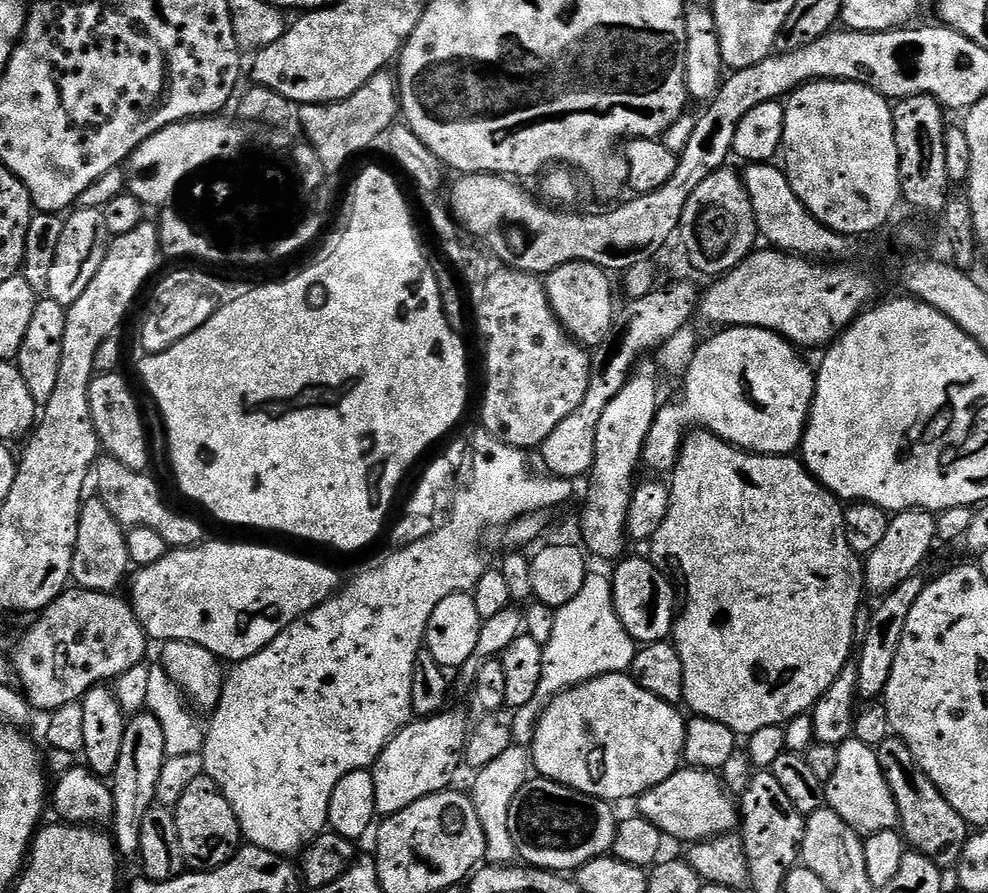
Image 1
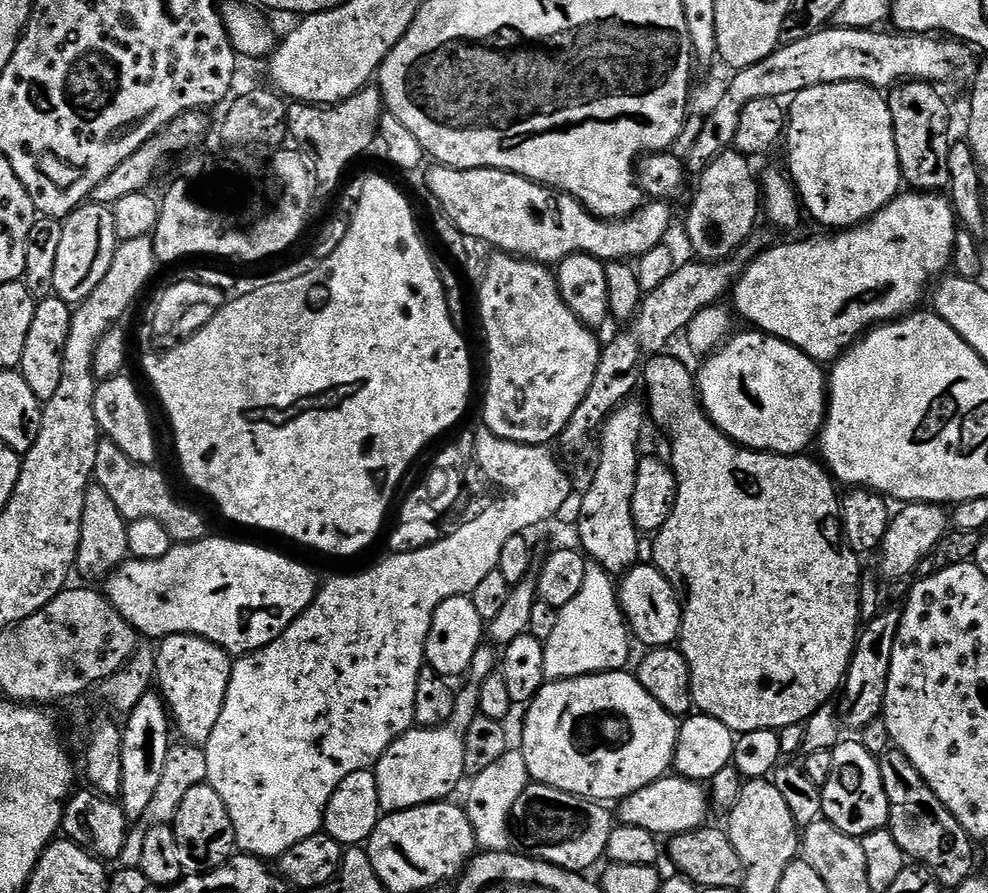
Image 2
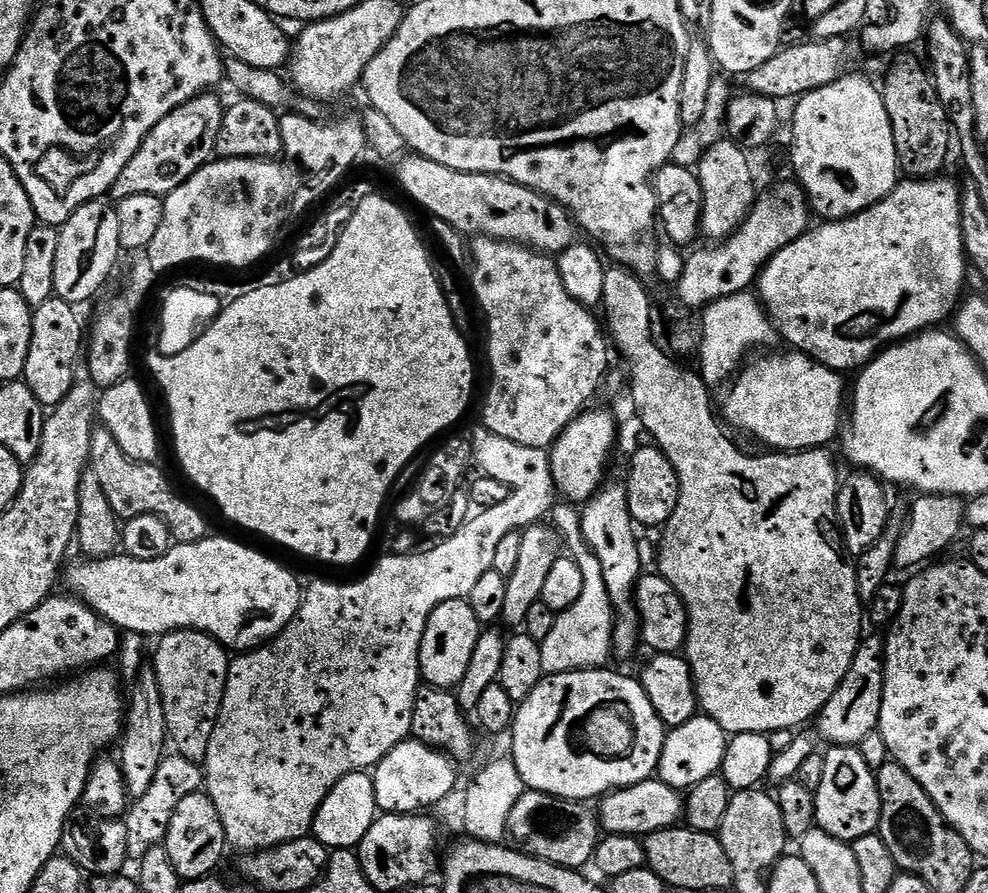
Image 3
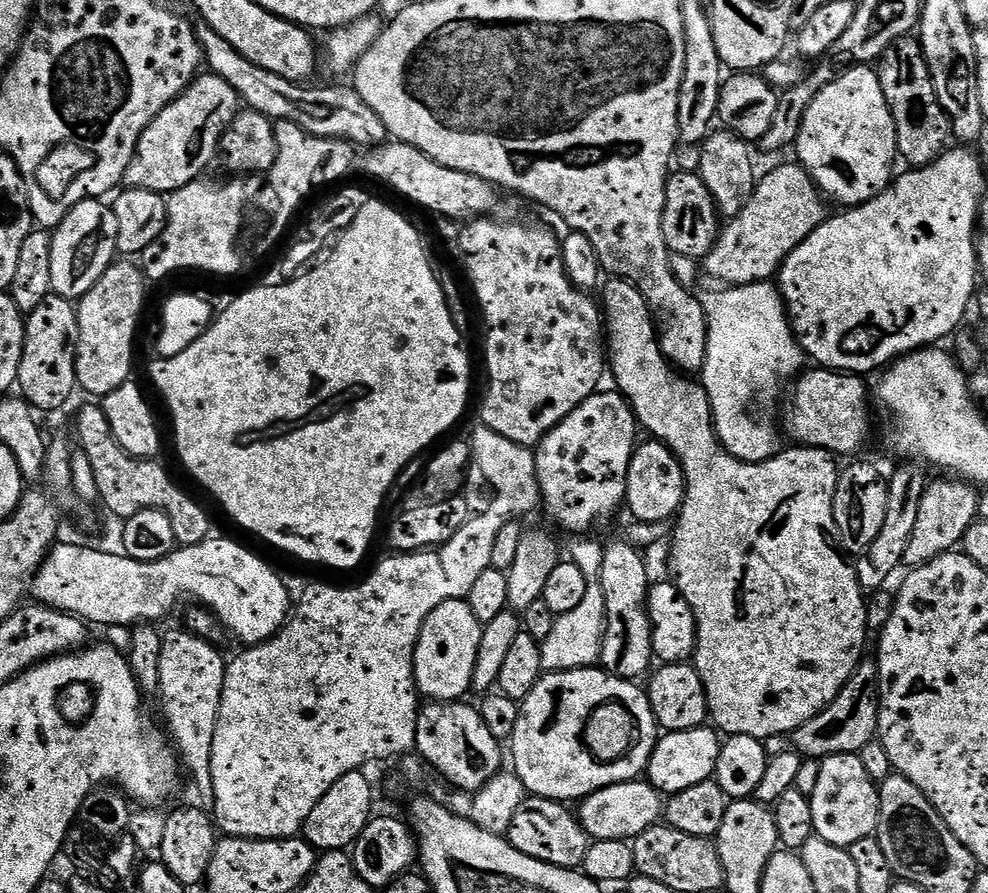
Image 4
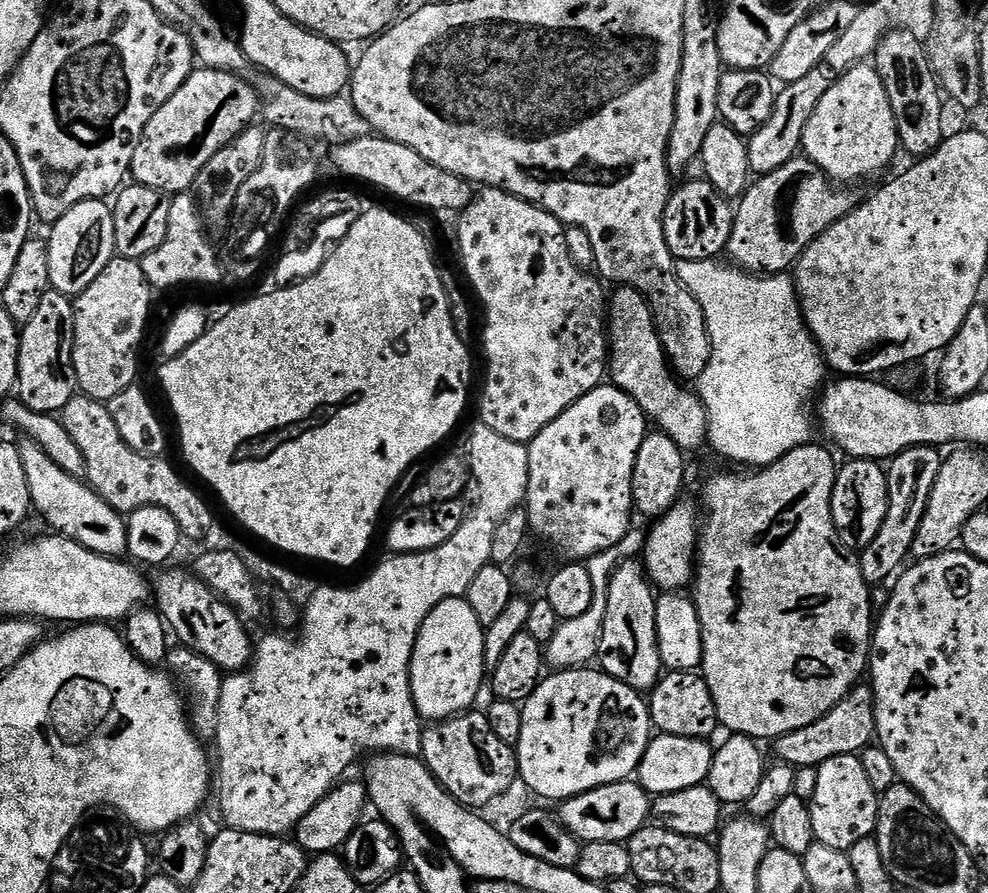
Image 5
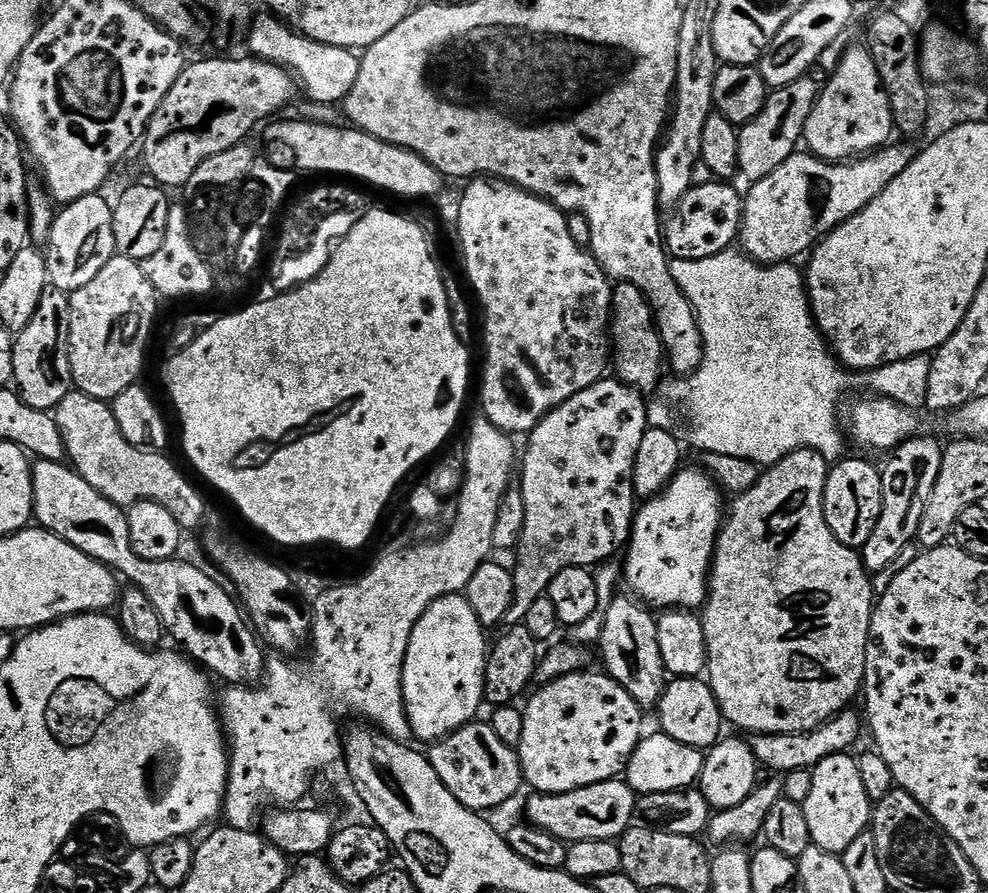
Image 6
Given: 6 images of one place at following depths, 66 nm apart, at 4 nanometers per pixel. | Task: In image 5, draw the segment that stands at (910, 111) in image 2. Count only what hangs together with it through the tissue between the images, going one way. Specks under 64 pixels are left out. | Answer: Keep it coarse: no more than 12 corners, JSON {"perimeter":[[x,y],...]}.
{"perimeter":[[888,32],[875,68],[900,148],[923,158],[940,145],[942,90],[925,43]]}

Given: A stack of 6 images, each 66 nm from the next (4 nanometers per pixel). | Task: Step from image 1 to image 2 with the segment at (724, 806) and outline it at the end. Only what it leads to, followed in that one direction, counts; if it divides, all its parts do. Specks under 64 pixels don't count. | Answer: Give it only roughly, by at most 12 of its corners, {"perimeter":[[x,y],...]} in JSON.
{"perimeter":[[669,774],[619,801],[619,823],[657,838],[707,821],[703,783]]}

